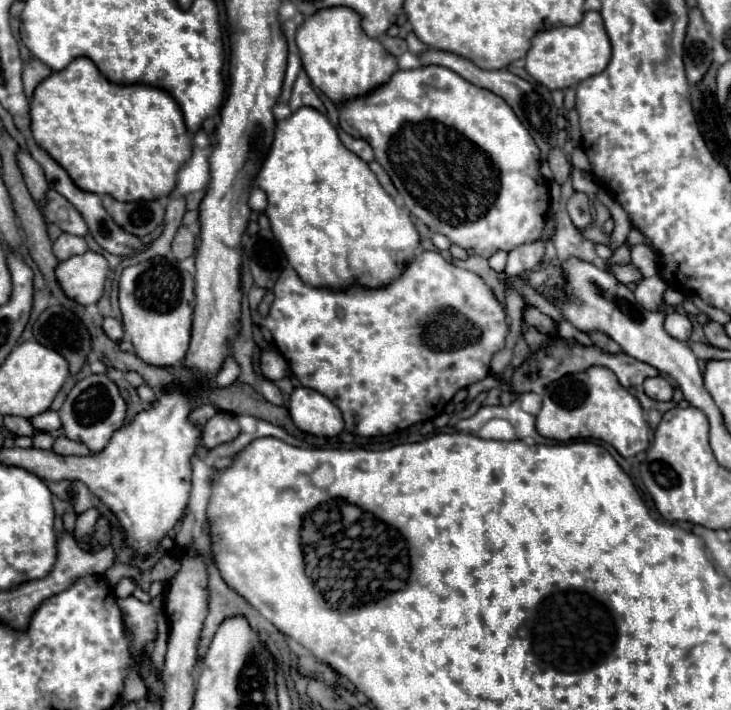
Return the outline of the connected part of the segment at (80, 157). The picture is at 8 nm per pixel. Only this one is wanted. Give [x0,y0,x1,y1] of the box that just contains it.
[29,57,191,201]

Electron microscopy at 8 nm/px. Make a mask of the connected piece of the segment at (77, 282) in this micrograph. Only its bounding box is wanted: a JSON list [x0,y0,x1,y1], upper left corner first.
[55,251,109,305]

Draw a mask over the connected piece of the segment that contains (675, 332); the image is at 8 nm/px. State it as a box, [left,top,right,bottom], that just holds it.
[665,311,693,341]

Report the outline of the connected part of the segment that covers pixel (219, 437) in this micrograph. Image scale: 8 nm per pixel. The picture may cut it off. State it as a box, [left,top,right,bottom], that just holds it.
[203,411,241,447]

